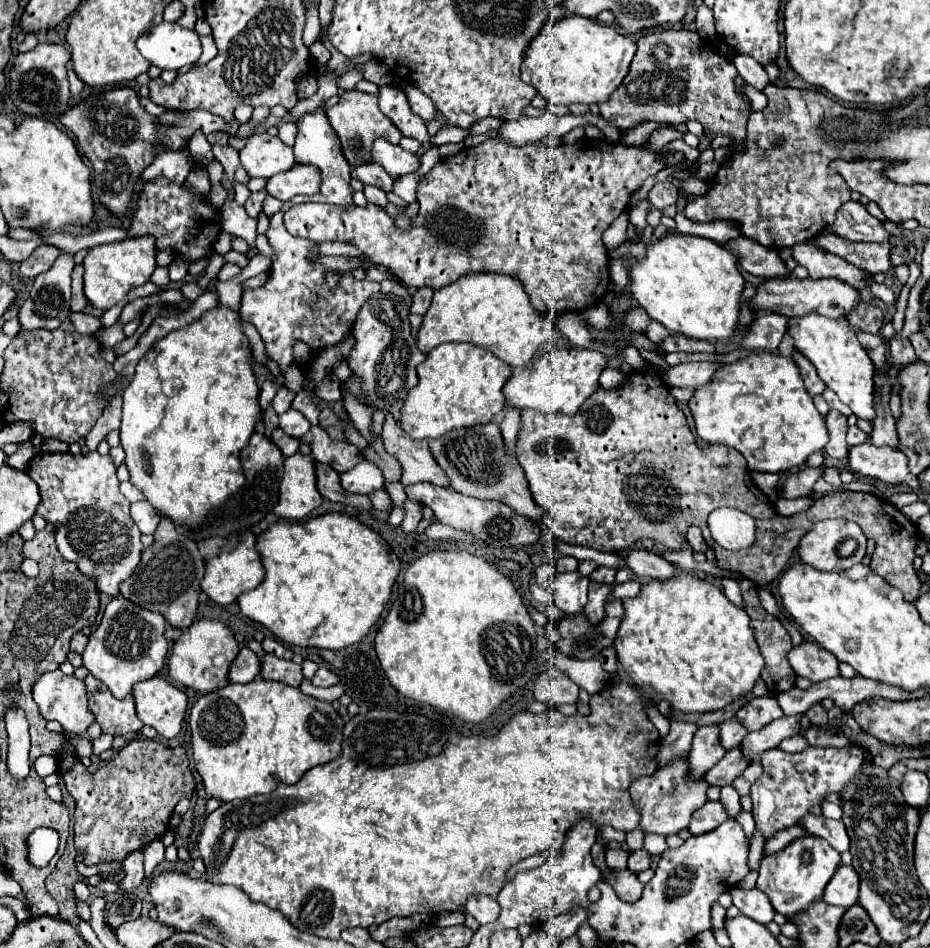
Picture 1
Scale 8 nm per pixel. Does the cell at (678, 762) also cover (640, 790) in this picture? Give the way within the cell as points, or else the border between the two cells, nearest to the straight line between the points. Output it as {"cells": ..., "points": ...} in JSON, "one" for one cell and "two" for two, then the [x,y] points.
{"cells":"one","points":[[651,779],[643,784]]}

